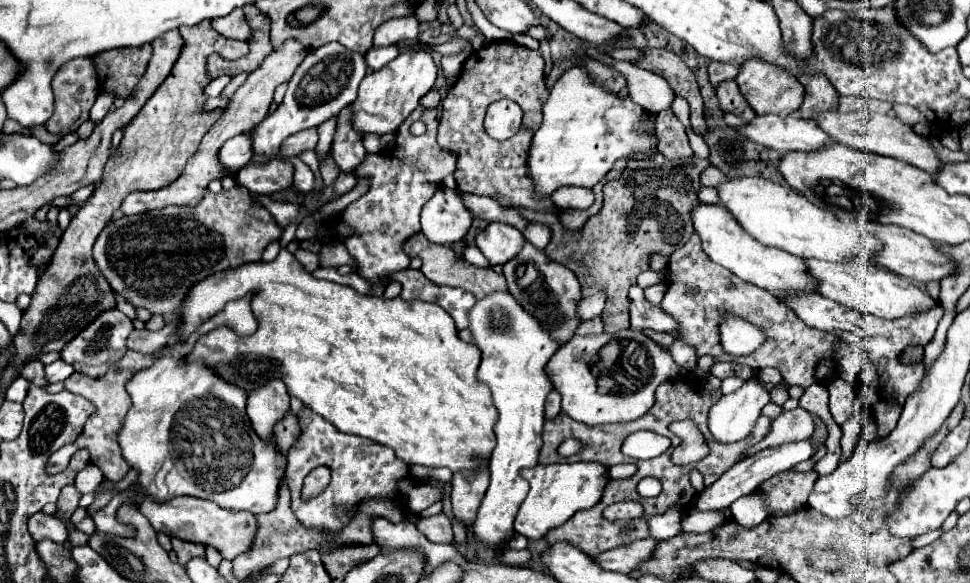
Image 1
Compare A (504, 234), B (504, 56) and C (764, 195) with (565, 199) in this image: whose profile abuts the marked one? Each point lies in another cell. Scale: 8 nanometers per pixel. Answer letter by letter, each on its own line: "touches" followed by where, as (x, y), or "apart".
A: apart
B: touches (553, 202)
C: apart

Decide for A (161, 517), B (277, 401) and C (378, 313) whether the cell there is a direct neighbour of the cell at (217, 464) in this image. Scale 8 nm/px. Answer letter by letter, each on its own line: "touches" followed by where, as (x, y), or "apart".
A: touches (211, 501)
B: touches (251, 424)
C: touches (236, 332)

